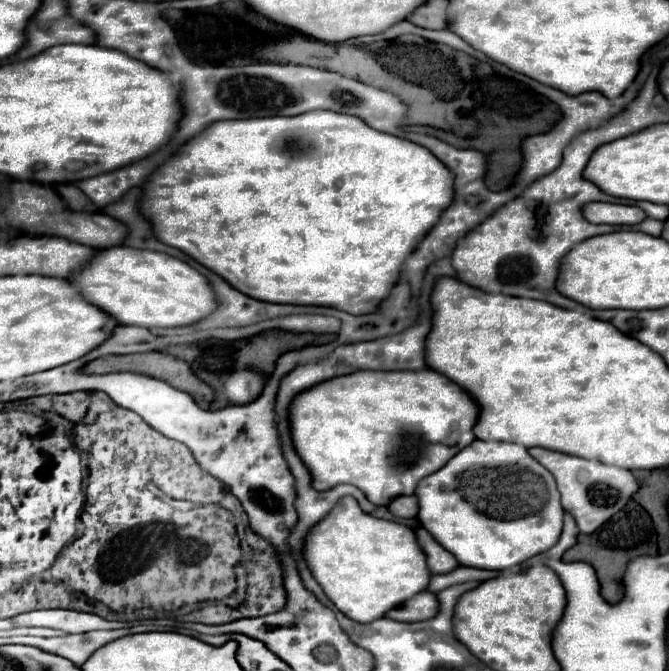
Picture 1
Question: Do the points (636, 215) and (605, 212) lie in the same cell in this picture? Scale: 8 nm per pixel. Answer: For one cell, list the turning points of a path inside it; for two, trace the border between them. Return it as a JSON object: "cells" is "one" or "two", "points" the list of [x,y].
{"cells":"one","points":[[621,219]]}

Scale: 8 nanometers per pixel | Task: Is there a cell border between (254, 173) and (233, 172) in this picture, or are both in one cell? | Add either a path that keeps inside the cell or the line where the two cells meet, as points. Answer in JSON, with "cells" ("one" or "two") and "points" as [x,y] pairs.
{"cells":"one","points":[[244,176]]}

